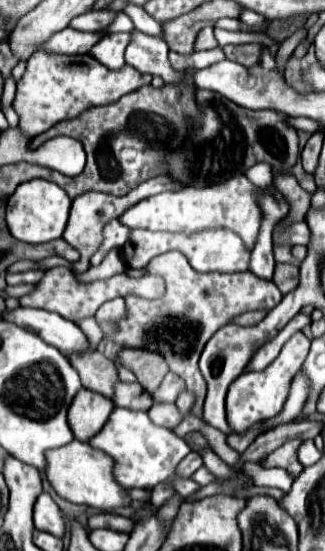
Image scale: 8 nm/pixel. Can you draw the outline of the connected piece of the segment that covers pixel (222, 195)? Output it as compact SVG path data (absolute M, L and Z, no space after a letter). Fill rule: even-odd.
M233 176L221 184L213 184L207 188L183 188L177 192L161 192L141 202L133 204L125 214L119 216L119 222L129 228L141 228L151 232L199 232L207 228L229 228L237 232L247 248L255 246L259 224L261 224L261 208L257 204L255 186L245 176Z

